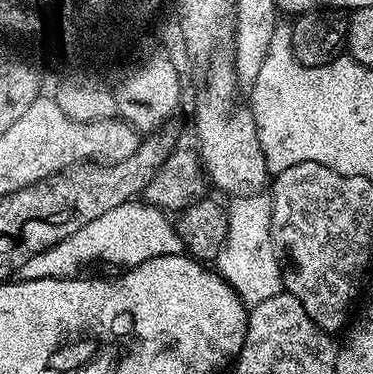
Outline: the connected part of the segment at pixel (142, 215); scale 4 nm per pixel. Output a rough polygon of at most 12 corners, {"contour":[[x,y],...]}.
{"contour":[[160,206],[111,208],[28,258],[26,279],[180,254]]}

